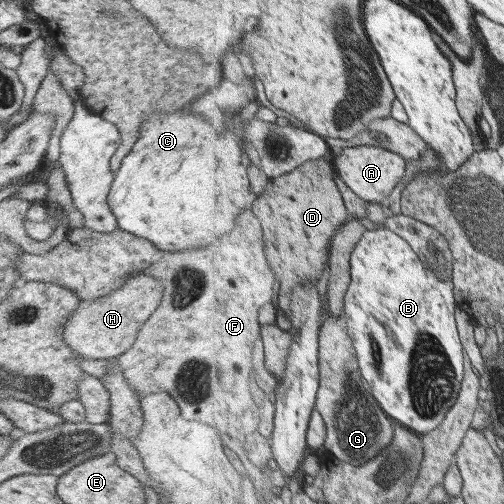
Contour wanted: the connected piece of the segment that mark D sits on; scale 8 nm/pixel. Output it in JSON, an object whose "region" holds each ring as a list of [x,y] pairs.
{"region":[[[323,158],[312,160],[294,172],[270,180],[258,202],[252,206],[264,230],[270,264],[281,283],[280,308],[288,318],[293,316],[292,294],[296,287],[307,282],[320,284],[324,280],[326,266],[331,262],[332,238],[349,222],[350,212],[334,174],[336,168],[332,162]]]}

